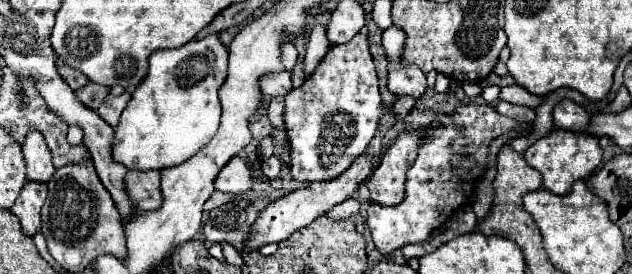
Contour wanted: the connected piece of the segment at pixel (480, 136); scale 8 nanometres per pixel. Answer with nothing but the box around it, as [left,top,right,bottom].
[367,103,531,255]

